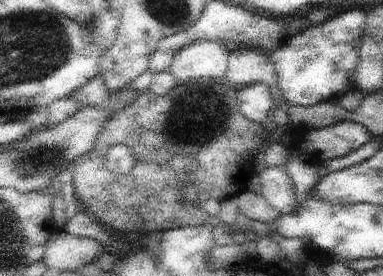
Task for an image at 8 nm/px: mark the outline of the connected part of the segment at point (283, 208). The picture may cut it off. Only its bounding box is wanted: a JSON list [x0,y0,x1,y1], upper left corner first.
[257,167,298,214]

